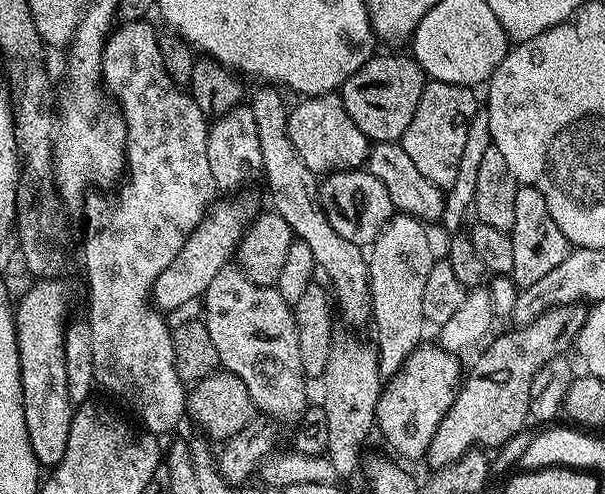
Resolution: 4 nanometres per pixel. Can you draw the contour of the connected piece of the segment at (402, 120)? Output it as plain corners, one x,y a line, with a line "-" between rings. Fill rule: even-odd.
385,52
389,54
374,53
373,57
359,68
339,88
343,108
347,108
347,116
355,120
355,125
363,132
363,136
369,138
370,143
375,142
400,142
403,132
407,132
407,124
411,124
411,116
415,116
415,108
419,108
419,96
423,96
423,88
427,81
427,75
421,65
412,56
405,58
397,52

